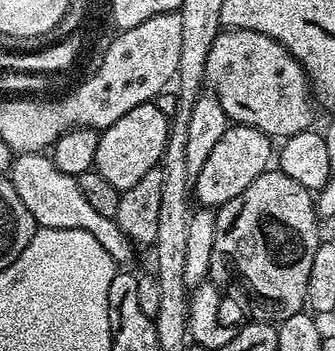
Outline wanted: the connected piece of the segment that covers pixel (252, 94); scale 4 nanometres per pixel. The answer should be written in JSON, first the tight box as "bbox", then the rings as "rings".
{"bbox":[204,30,313,137],"rings":[[[221,30],[210,45],[204,78],[233,124],[253,127],[269,137],[287,137],[313,126],[313,100],[304,67],[278,41],[262,33]]]}

